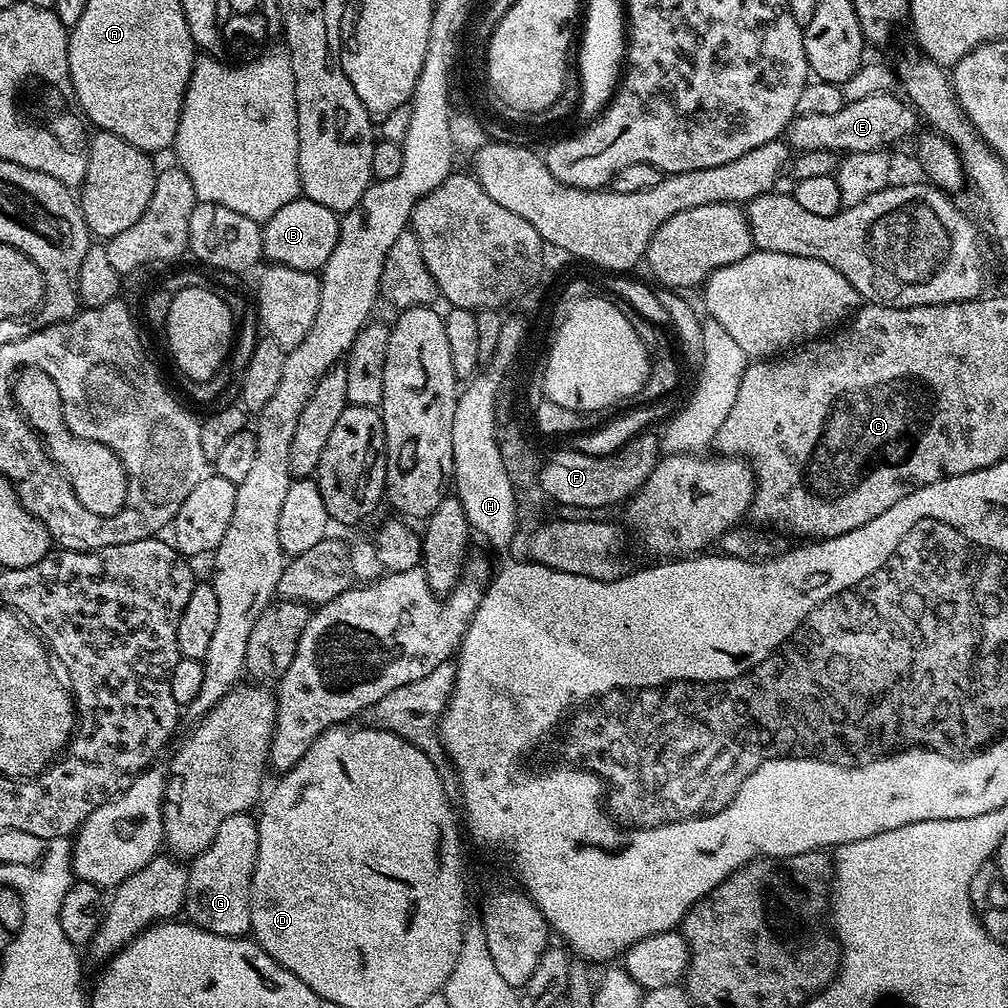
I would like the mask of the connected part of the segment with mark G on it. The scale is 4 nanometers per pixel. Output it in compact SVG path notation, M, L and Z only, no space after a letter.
M243 812L230 814L214 842L191 861L184 912L191 923L219 936L247 937L252 930L250 922L250 886L258 858L258 826L255 815Z

